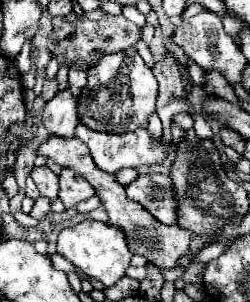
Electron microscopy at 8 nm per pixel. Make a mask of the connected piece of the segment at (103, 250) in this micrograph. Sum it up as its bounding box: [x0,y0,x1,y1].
[57,220,133,286]

